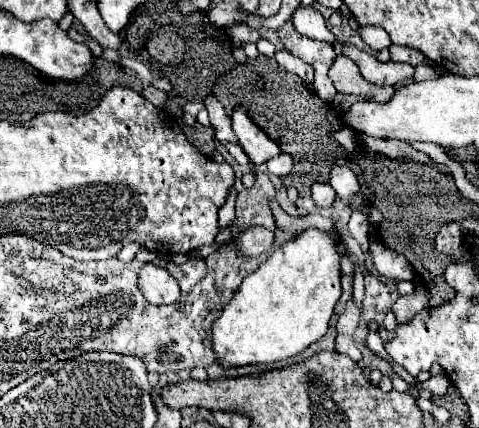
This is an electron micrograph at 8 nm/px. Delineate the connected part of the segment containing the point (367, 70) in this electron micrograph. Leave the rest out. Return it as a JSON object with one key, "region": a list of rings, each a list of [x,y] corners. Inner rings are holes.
{"region":[[[346,44],[342,50],[344,56],[348,56],[358,70],[362,70],[362,76],[378,86],[402,86],[408,84],[414,78],[414,68],[410,64],[400,64],[400,62],[380,62],[376,56],[370,56],[368,52],[358,50],[356,46]]]}

